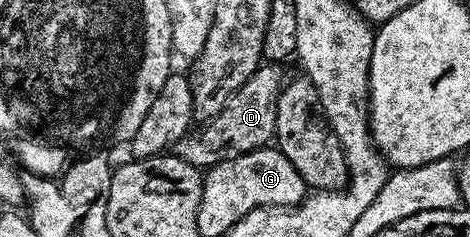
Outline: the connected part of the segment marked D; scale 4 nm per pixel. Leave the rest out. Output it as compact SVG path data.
M280 65L257 67L256 72L229 97L223 109L201 126L204 128L200 132L189 133L176 142L174 154L190 165L207 169L222 159L232 159L235 155L269 146L276 134L276 102L286 82L284 70Z

